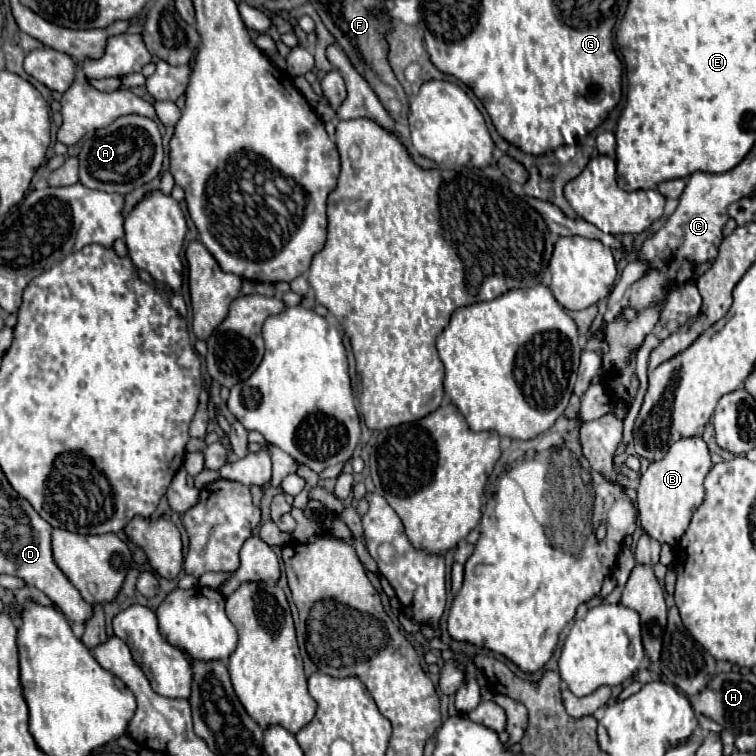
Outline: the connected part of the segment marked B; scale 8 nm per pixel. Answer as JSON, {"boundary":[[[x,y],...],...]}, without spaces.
{"boundary":[[[701,436],[677,440],[661,460],[651,462],[641,474],[641,484],[637,488],[637,510],[643,532],[649,532],[649,536],[661,544],[675,546],[689,526],[689,516],[703,502],[703,480],[711,466],[709,448]]]}

